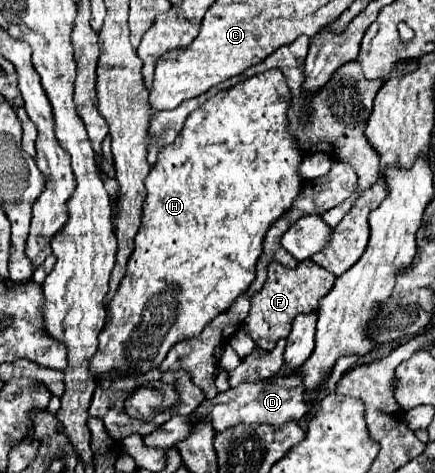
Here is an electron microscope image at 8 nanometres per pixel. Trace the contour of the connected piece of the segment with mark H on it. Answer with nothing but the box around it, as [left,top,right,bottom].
[89,69,303,379]

